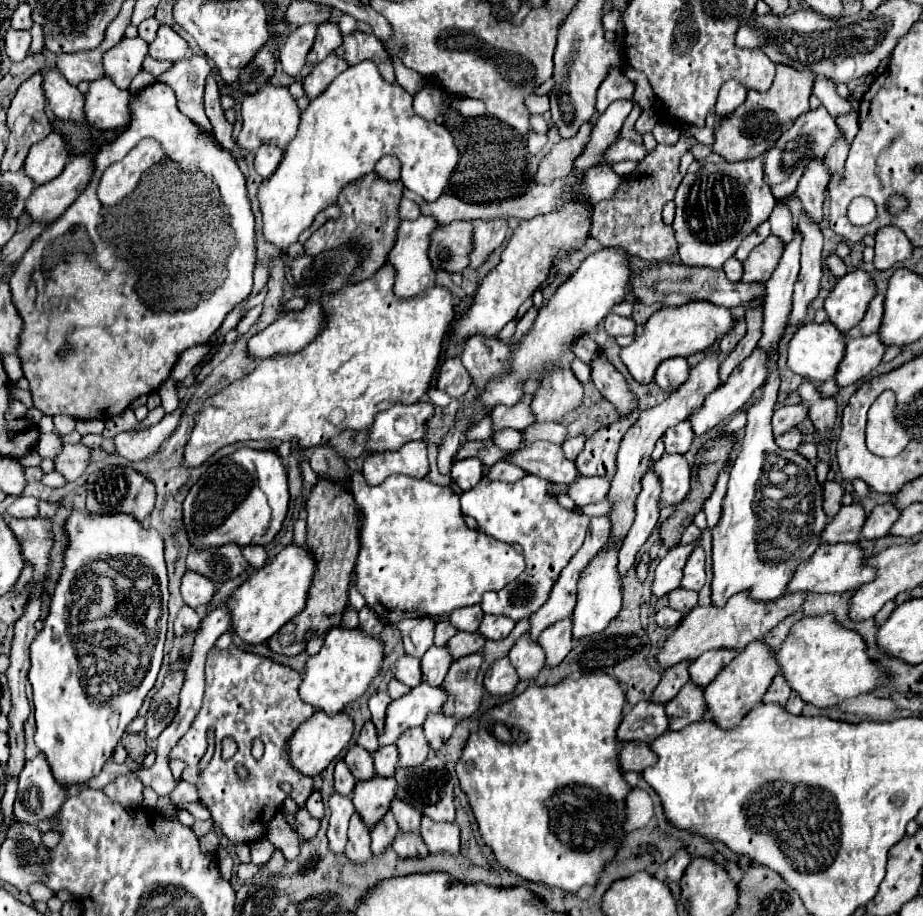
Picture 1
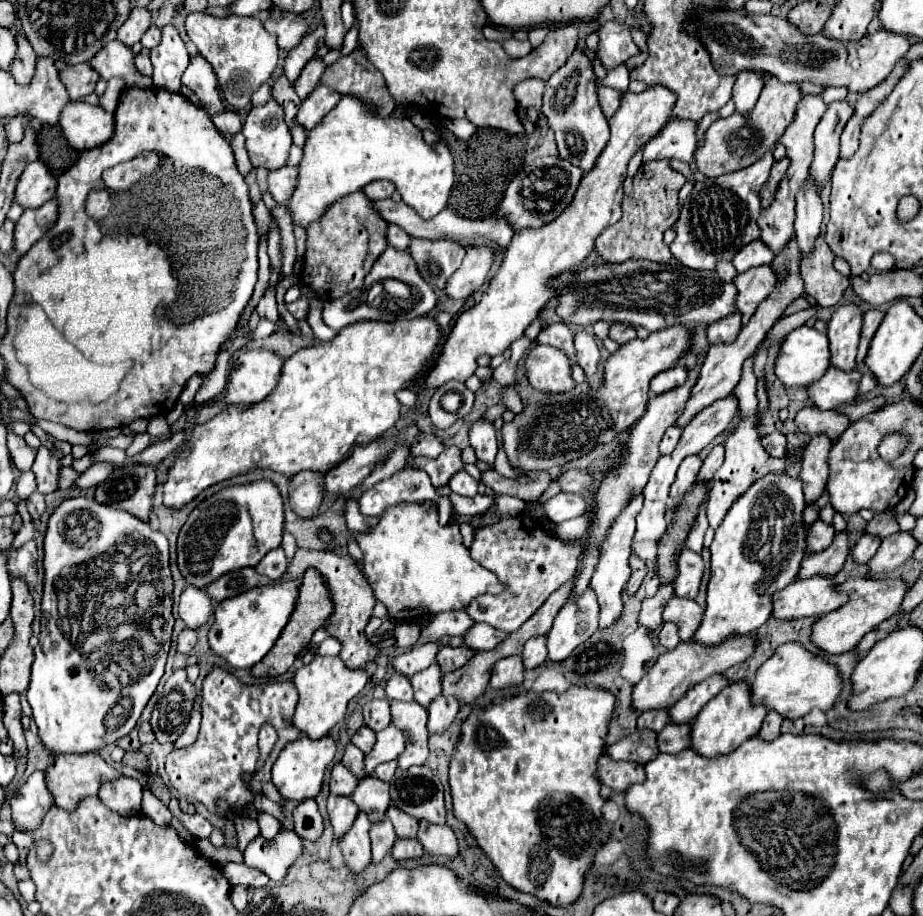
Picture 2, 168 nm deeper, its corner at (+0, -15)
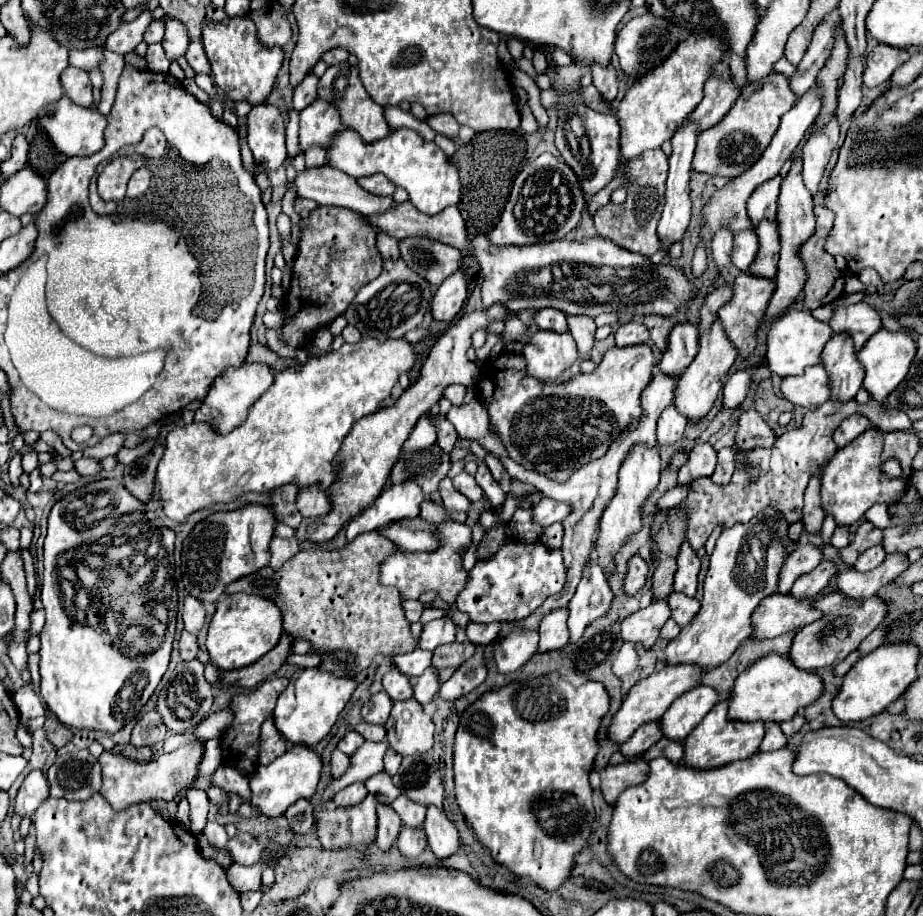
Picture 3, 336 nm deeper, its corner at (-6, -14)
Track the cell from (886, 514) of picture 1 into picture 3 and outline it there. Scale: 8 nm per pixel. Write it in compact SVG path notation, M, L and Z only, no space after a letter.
M876 546L876 548L868 548L866 552L862 552L854 564L856 570L860 572L868 572L868 570L874 570L876 566L880 566L886 558L886 552L882 550L882 546Z

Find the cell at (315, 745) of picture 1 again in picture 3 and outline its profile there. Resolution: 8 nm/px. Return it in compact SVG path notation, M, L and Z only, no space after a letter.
M288 746L282 756L278 756L268 766L256 766L256 774L250 776L250 804L258 808L260 816L276 818L282 816L288 806L300 798L310 798L316 792L322 772L320 756L306 746Z

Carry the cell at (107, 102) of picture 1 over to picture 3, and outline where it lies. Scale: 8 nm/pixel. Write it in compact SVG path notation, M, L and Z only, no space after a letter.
M66 96L48 104L40 112L40 118L36 118L36 126L44 130L50 144L64 156L90 156L104 146L104 130L106 130L104 116L94 108L82 108L74 104Z

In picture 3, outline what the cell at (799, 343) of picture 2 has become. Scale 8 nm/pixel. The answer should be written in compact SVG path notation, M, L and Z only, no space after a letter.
M790 308L782 316L774 318L766 336L766 362L768 368L778 376L800 376L806 366L818 364L824 344L830 340L832 328L820 320L816 320L808 310Z

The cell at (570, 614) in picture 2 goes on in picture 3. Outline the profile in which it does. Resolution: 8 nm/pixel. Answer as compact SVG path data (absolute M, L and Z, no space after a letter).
M592 560L588 566L584 566L584 578L580 580L576 594L570 600L570 640L576 642L584 634L586 626L604 616L610 610L612 602L612 590L606 582L606 576L596 560Z

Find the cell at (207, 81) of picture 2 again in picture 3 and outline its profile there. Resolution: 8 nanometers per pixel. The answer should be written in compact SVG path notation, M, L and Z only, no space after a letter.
M190 42L188 50L186 50L186 60L190 62L190 66L194 68L196 74L210 74L210 62L202 50L202 42Z

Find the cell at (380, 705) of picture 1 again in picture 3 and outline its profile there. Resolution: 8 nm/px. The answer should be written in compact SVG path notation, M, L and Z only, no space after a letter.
M378 692L374 694L362 708L362 718L364 722L370 722L370 724L386 724L388 716L390 716L390 710L392 710L392 700L388 698L388 694Z

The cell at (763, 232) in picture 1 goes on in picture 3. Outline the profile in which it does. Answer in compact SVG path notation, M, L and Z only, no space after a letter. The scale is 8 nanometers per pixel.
M742 230L740 234L734 234L734 250L732 250L732 264L740 270L748 270L748 266L754 262L758 252L758 238L754 230Z

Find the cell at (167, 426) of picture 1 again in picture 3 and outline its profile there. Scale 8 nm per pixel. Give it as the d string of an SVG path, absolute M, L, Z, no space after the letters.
M80 458L74 462L74 470L80 476L96 476L100 472L100 464L98 460L92 460L92 458Z

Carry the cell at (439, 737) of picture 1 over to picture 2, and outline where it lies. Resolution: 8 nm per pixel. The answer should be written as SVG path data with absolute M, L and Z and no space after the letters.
M438 697L428 707L428 733L438 735L448 731L452 725L456 713L460 709L460 703L454 697Z

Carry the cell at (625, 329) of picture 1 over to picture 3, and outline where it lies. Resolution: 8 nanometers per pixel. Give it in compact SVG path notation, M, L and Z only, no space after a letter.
M632 320L628 324L622 324L614 332L614 342L620 348L644 344L644 342L648 342L648 328L640 320Z

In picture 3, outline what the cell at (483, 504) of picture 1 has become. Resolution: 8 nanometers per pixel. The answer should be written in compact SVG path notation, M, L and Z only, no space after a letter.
M508 542L500 548L498 554L484 562L476 562L476 566L468 572L468 586L460 590L456 598L456 606L470 616L472 622L516 622L528 618L548 596L556 594L562 590L566 582L566 566L562 562L562 552L560 550L548 550L544 544L522 544L522 542Z

